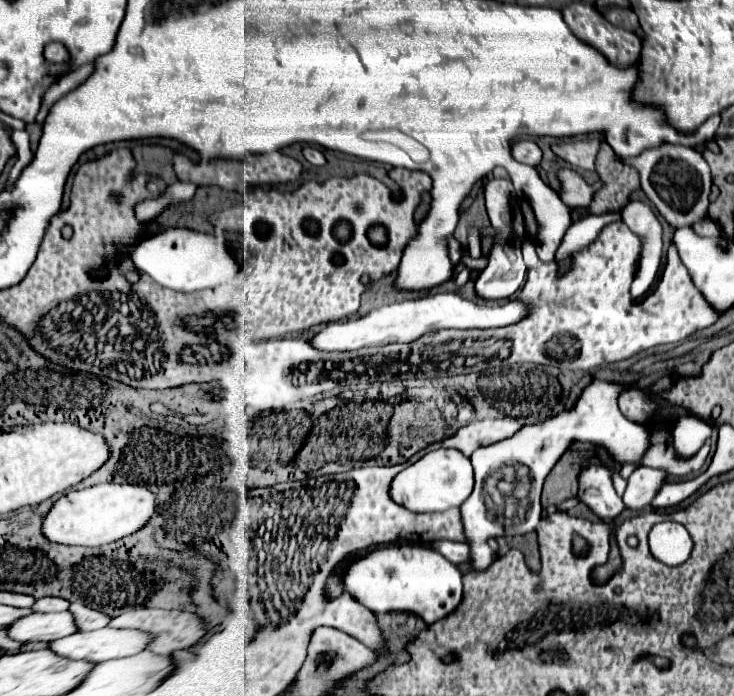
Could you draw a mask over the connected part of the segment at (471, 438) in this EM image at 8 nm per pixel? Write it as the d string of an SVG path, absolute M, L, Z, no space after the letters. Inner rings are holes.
M503 416L496 420L480 420L480 422L476 420L476 422L470 422L468 426L458 428L458 432L454 432L450 438L426 446L418 454L414 454L412 460L420 458L422 454L428 454L430 450L436 450L436 448L456 448L464 456L470 456L480 446L488 446L488 444L494 444L498 440L512 436L516 430L520 430L520 426L522 424L511 416Z

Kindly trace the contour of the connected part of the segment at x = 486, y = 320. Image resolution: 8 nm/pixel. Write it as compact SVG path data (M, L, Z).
M434 294L420 300L404 300L390 306L382 306L372 310L370 314L358 320L338 320L328 322L318 334L314 334L308 342L316 350L324 352L350 352L368 346L386 346L386 344L404 344L414 342L426 332L442 330L442 328L498 328L518 322L526 316L526 306L518 300L508 300L506 304L496 302L474 302L466 300L458 294Z

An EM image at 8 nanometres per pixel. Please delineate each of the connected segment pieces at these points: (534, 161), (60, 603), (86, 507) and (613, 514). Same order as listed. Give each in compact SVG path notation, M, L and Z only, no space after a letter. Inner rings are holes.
M518 140L518 142L514 142L514 146L512 146L512 156L514 156L518 162L530 164L530 166L538 166L540 160L542 160L542 150L540 150L538 144L532 142L532 140Z
M40 598L30 608L32 612L64 612L68 610L70 602L64 598Z
M96 484L84 490L70 490L60 496L42 520L42 532L46 540L64 546L102 546L120 540L150 520L158 510L154 494L146 486L136 484Z
M588 464L580 470L576 498L602 520L614 520L626 508L612 486L612 470L604 464Z

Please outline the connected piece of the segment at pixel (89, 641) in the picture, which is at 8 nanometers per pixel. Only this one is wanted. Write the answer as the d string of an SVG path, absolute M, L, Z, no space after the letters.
M106 626L92 632L74 632L72 636L54 640L48 644L48 650L70 660L104 662L134 656L142 652L150 640L152 636L140 630L114 630Z

